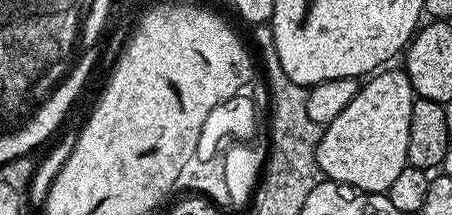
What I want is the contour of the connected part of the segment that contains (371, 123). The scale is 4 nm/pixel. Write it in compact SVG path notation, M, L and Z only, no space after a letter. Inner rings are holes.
M383 69L378 73L372 74L370 78L366 80L367 83L359 92L354 96L353 94L348 98L347 104L341 109L341 113L337 113L337 117L333 117L331 123L326 124L322 128L319 136L319 148L317 149L317 161L319 162L320 172L330 182L338 183L340 185L346 185L348 183L351 189L354 189L359 193L385 193L389 189L389 185L393 185L395 178L401 174L401 169L405 169L409 166L407 162L407 150L409 149L409 113L413 113L413 105L417 98L413 85L409 81L406 70L399 69L399 71L387 71L391 69Z

